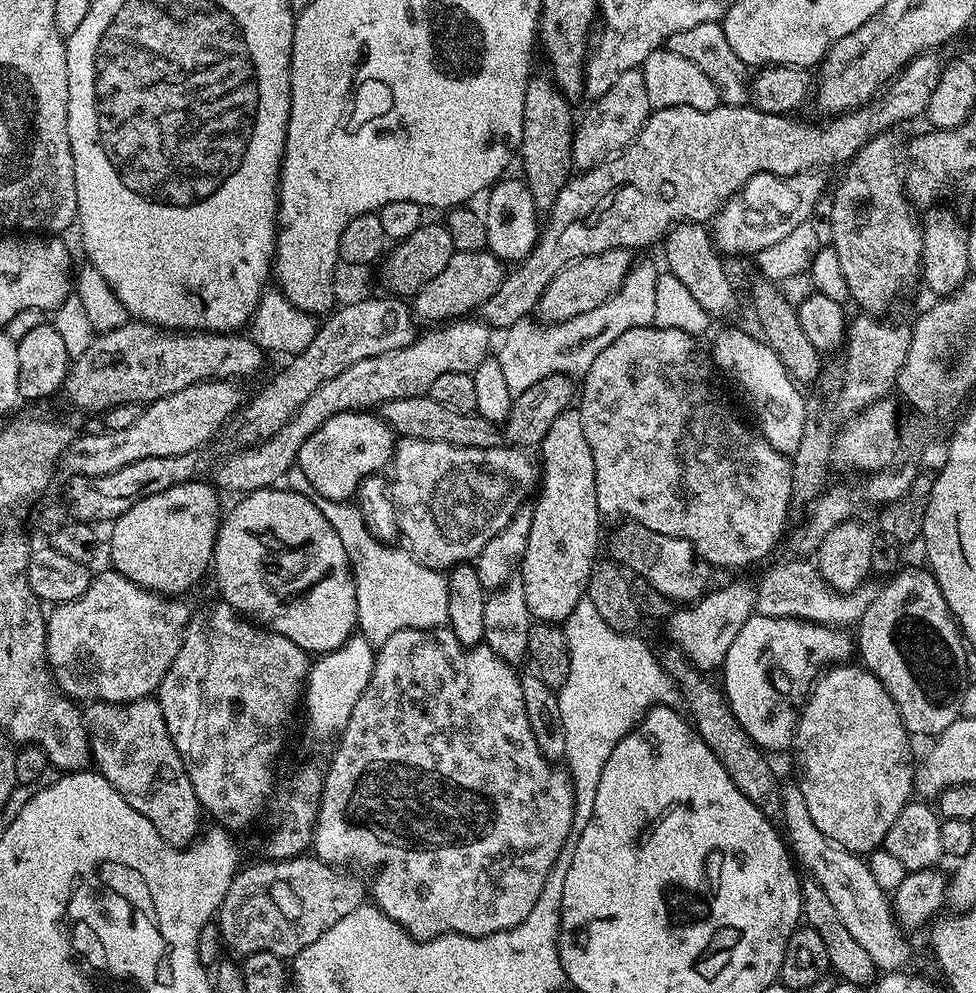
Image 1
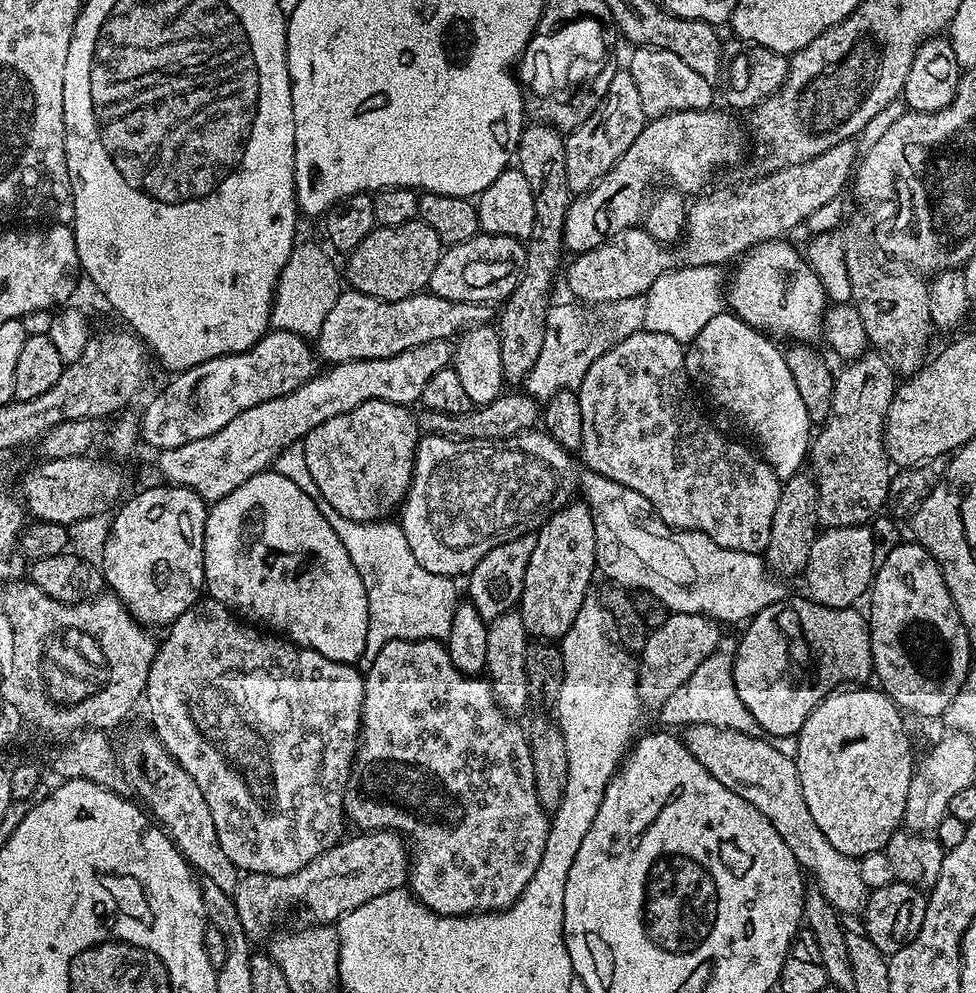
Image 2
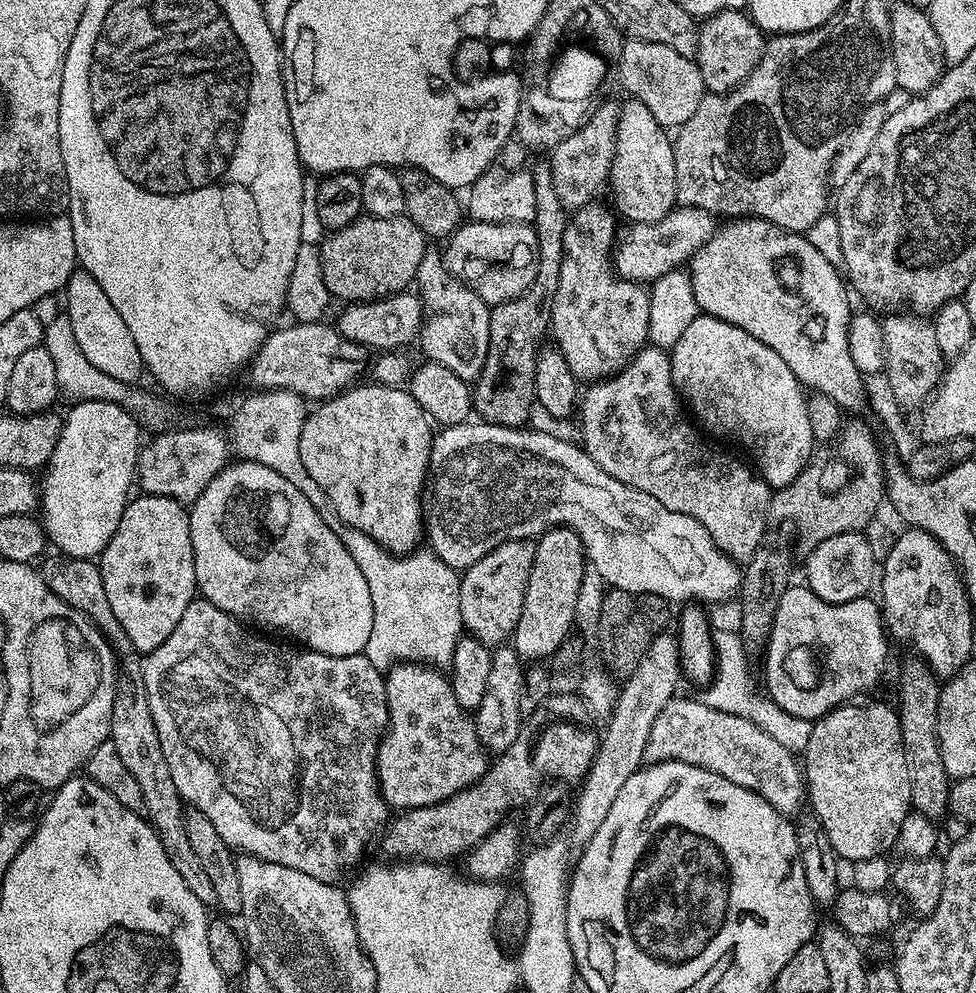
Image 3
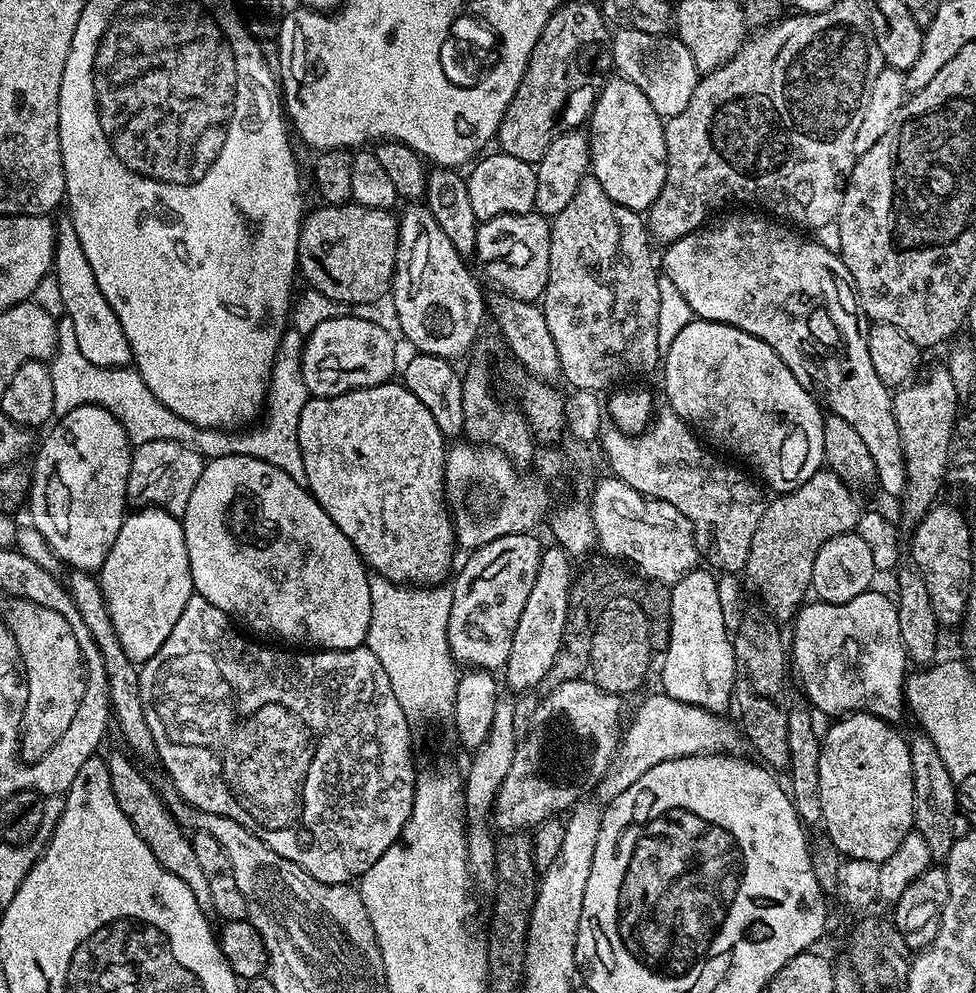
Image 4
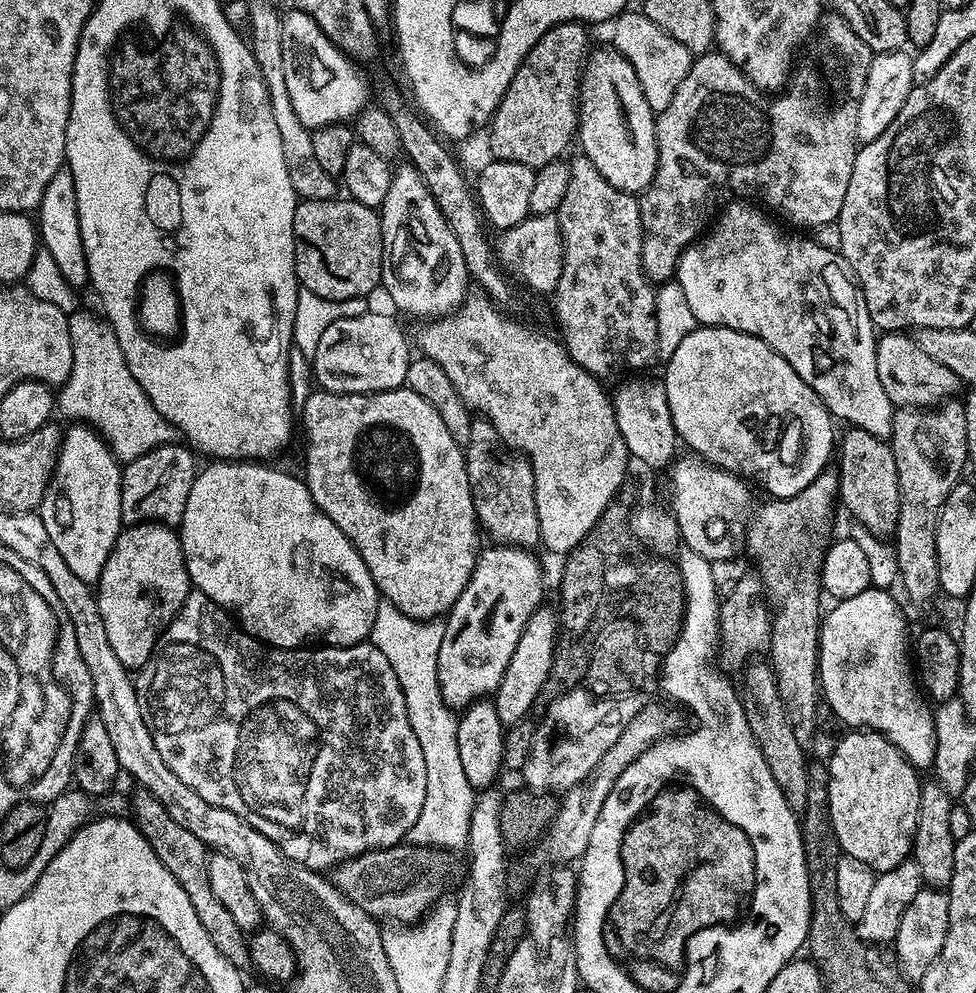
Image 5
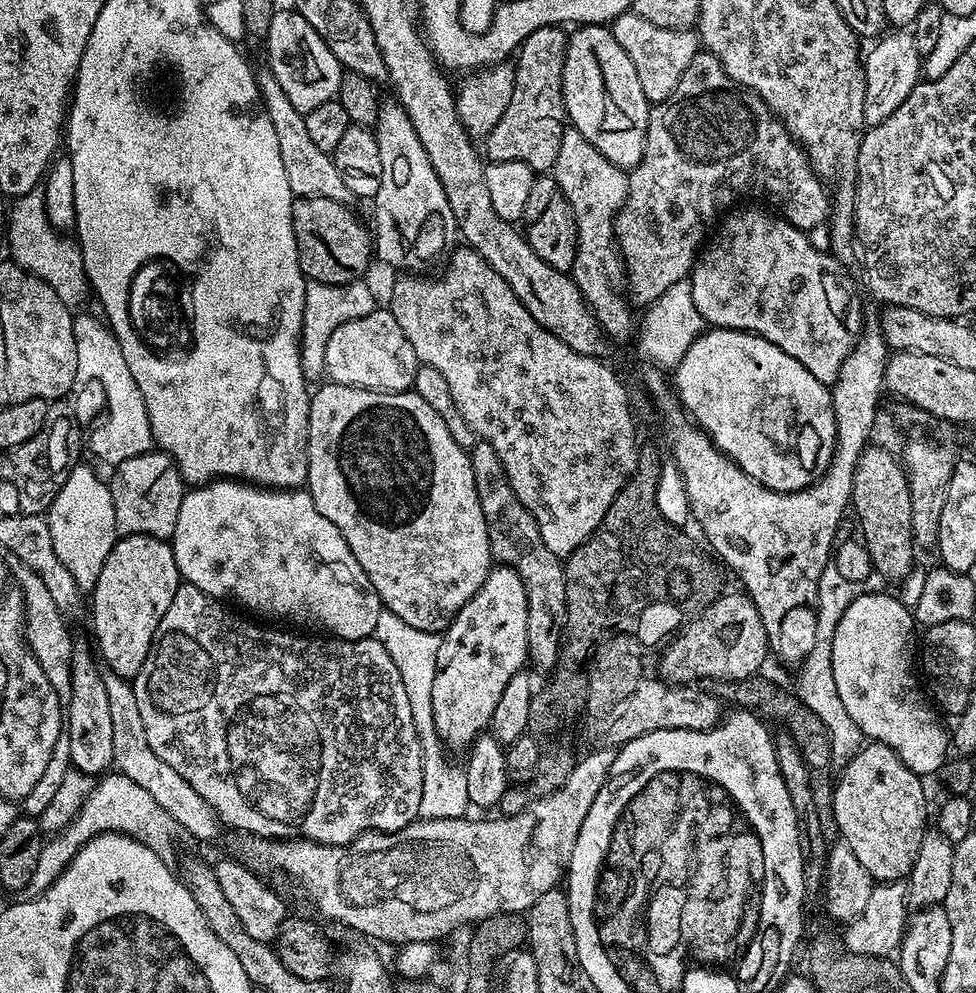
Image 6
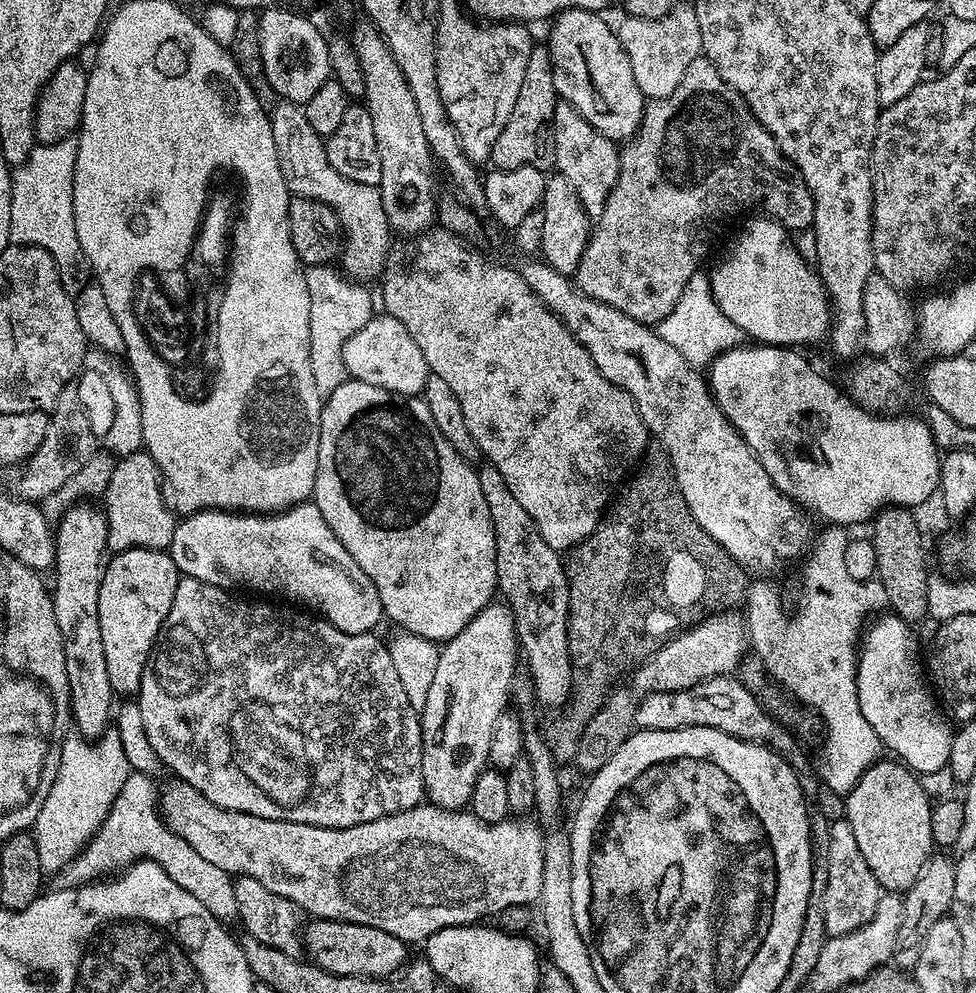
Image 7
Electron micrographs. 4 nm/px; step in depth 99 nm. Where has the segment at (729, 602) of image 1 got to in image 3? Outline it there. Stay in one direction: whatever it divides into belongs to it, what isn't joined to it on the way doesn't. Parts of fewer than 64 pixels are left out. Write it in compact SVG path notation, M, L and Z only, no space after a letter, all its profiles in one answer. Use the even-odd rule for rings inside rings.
M668 635L655 636L648 643L646 654L642 654L642 662L634 666L634 674L630 674L619 685L616 705L607 719L608 726L604 730L600 750L590 760L588 775L582 782L584 789L580 796L578 792L574 800L574 819L570 824L570 832L572 828L571 839L576 839L577 845L586 845L590 838L594 838L598 826L602 826L602 818L606 818L614 798L618 798L618 790L626 786L626 778L640 771L644 764L646 738L650 738L650 726L654 726L654 718L658 718L662 706L666 706L677 695L676 687L682 683L681 658L677 637Z

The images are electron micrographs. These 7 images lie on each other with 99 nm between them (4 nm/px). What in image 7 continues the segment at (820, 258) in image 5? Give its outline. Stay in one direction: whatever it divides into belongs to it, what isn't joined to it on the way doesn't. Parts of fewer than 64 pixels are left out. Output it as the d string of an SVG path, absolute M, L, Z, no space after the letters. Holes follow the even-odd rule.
M756 216L746 223L732 242L723 260L710 272L712 293L726 318L734 322L745 337L773 346L800 346L816 344L829 335L833 315L826 286L820 280L815 267L805 259L797 248L791 233L771 217Z

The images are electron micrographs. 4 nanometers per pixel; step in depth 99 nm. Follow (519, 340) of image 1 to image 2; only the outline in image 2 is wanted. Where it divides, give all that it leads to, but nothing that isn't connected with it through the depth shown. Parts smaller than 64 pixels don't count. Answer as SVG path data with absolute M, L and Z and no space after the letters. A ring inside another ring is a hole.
M644 296L619 299L618 302L600 305L571 303L555 303L549 307L542 351L524 381L527 395L534 397L538 402L545 401L554 393L579 389L586 371L598 357L617 342L644 328Z

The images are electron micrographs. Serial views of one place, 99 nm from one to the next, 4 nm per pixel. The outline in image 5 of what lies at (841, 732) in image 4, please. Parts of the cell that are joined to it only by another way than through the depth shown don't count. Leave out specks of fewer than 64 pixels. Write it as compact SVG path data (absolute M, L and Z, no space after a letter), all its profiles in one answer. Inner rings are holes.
M848 730L836 744L832 757L826 760L829 772L829 814L834 834L840 843L843 855L866 862L872 871L879 874L894 870L912 854L912 843L918 826L918 802L922 783L917 769L895 748L885 736L871 730Z

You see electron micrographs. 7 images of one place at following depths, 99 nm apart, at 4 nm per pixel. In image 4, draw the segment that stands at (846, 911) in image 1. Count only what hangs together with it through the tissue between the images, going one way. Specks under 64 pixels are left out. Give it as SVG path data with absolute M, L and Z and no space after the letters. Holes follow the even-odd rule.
M661 690L655 692L653 696L646 697L637 708L629 726L627 723L614 759L600 777L600 783L595 785L597 801L607 802L614 799L622 794L622 790L626 790L626 786L634 786L634 782L638 782L638 778L642 778L646 770L654 770L654 766L662 762L670 762L683 756L732 754L742 744L737 725L733 721L732 725L726 720L728 718L721 718L706 709L687 705L686 702L675 701Z

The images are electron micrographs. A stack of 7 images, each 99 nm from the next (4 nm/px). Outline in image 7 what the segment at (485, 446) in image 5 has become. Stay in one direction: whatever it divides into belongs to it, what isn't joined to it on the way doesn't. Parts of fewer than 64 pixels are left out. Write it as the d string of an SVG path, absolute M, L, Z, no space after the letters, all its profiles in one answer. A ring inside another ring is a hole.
M484 462L476 473L482 498L490 506L490 522L494 522L496 539L496 587L507 602L516 620L516 634L522 658L528 662L532 688L548 706L567 704L572 693L571 656L568 649L568 573L565 561L557 549L546 546L546 538L538 534L534 518L510 494L506 478L498 474L493 464Z

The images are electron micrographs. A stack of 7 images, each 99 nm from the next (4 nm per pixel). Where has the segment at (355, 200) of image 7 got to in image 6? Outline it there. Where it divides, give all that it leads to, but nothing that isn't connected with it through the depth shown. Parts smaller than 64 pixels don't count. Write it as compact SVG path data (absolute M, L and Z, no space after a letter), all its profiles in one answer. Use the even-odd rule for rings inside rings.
M261 68L256 72L256 84L261 90L266 114L270 122L274 122L274 134L278 134L278 150L282 153L282 166L286 169L286 182L290 182L293 197L325 196L348 204L353 199L353 194L346 182L342 182L342 174L338 174L331 155L318 150L318 146L310 142L310 134L306 134L304 125L304 113L294 110L294 105L290 103L290 98L286 98L282 86L278 86L278 78L274 78L271 68Z

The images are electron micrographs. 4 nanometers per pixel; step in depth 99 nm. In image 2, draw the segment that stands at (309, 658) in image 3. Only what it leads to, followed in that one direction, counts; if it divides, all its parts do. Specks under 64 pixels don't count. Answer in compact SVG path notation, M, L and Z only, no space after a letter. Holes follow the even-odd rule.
M201 598L194 606L190 606L190 610L186 610L186 614L179 616L170 625L164 644L162 640L156 649L148 675L146 704L148 700L148 712L152 715L150 727L162 742L162 746L166 746L169 754L180 763L182 770L186 770L186 774L190 774L190 778L198 782L198 790L202 790L202 798L206 798L206 806L210 806L214 830L218 830L218 842L226 853L226 858L234 862L237 870L244 874L257 872L267 876L289 876L302 870L302 866L309 864L325 848L332 848L345 839L344 789L348 786L348 775L352 773L352 760L356 756L360 734L365 673L361 669L359 672L356 664L339 664L314 650L301 648L299 644L293 644L279 635L265 634L259 627L239 622L244 623L222 602Z

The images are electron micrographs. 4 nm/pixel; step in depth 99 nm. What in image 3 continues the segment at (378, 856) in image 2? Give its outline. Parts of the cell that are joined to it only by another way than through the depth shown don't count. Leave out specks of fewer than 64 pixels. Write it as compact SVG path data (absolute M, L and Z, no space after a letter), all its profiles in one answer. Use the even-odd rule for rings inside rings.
M579 695L549 696L542 711L533 712L523 721L516 741L506 751L499 753L487 775L478 783L440 804L409 808L393 815L382 832L385 854L396 856L388 858L399 858L404 862L448 862L451 856L459 852L467 853L481 844L499 824L505 823L507 816L504 815L515 804L524 806L535 800L546 778L556 782L583 781L588 775L589 765L576 764L576 724L572 721L580 720L583 716L586 716L586 709ZM543 712L556 719L545 728Z

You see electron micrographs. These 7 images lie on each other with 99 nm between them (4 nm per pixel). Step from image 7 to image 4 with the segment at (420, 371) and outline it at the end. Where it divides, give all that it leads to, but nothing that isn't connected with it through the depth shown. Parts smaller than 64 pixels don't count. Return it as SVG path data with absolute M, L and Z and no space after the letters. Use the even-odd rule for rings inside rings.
M335 316L314 331L307 333L304 351L300 354L300 369L309 393L313 397L341 396L354 390L373 388L389 383L397 375L396 344L380 324L360 316Z

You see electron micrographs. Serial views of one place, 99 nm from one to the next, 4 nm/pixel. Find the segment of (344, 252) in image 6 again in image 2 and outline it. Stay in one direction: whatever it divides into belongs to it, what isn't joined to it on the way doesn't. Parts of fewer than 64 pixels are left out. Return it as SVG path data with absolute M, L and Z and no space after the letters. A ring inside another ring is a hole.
M419 218L393 228L373 228L353 252L347 253L346 280L355 291L379 300L401 300L415 296L428 288L430 274L438 266L442 245L438 234L430 230L426 221Z

